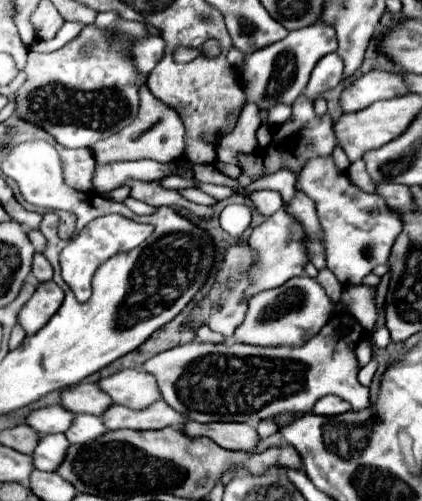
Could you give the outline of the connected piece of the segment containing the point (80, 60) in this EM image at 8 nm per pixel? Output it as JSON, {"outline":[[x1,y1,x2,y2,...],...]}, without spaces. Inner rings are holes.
{"outline":[[120,20,110,30,96,28,94,24,90,24,90,26,84,26,84,30,80,32,78,38,74,38,60,50,54,50,50,54,30,52,28,64,24,68,24,72,28,76,26,84,16,92,16,100,18,100,16,114,28,122,40,124,48,134,52,134,56,138,58,144,62,144,66,148,90,148,92,144,112,136,114,132,118,132,126,124,130,124,138,114,138,106,140,106,138,92,140,92,140,86,146,84,148,76,140,74,136,70,134,60,130,56,130,46,134,40,148,38,148,36,150,36,150,32,146,30,146,26,142,22],[86,42,96,42,96,50,92,50,90,54,84,54,82,48]]}

